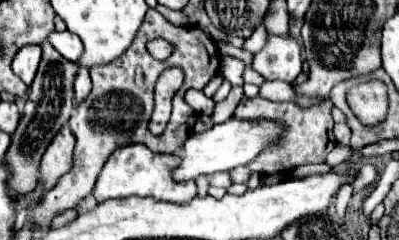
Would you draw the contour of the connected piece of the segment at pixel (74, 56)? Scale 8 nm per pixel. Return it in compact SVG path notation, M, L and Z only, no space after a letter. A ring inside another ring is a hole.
M53 31L49 37L47 37L47 41L65 57L65 59L69 59L69 61L79 61L79 57L81 57L81 39L77 37L77 35L73 35L73 33L69 33L69 31L63 31L63 33L57 33L57 31Z

